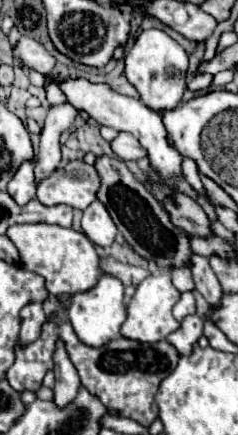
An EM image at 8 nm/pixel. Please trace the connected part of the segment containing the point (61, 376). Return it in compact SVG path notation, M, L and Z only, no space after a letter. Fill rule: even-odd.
M61 343L57 345L57 351L55 351L55 369L53 371L55 371L55 389L53 389L55 391L55 405L59 409L63 409L75 399L75 393L79 391L81 381L79 381L77 369L69 361L67 351L63 349Z

